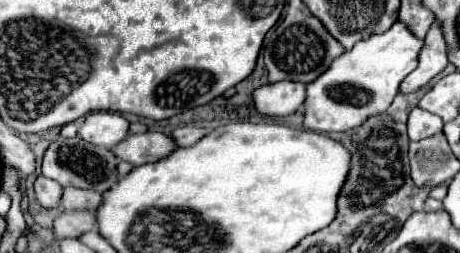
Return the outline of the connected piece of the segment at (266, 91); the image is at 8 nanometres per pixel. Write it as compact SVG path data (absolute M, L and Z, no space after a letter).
M281 80L265 84L253 92L255 110L265 116L289 116L299 110L305 100L305 84Z

